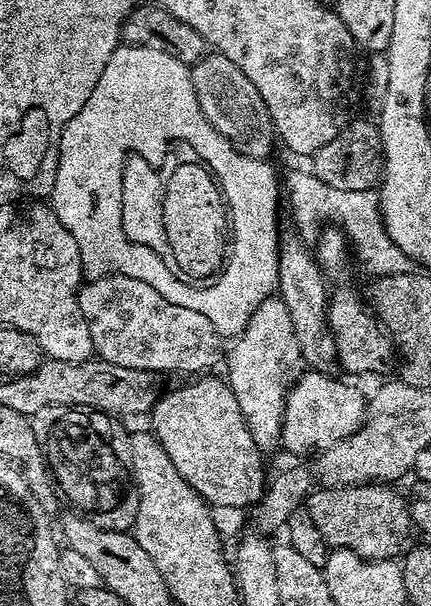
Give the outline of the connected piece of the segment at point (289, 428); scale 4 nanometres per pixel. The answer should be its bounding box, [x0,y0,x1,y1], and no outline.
[282,369,365,456]

